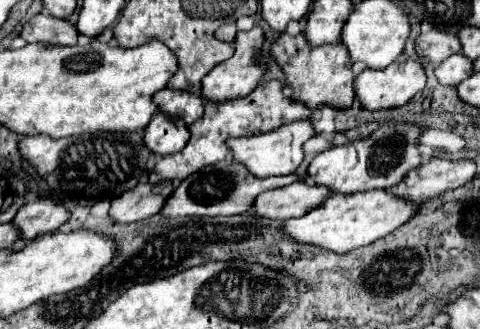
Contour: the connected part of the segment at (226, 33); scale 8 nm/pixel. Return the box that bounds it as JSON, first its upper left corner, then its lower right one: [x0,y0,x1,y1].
[215,23,237,43]

